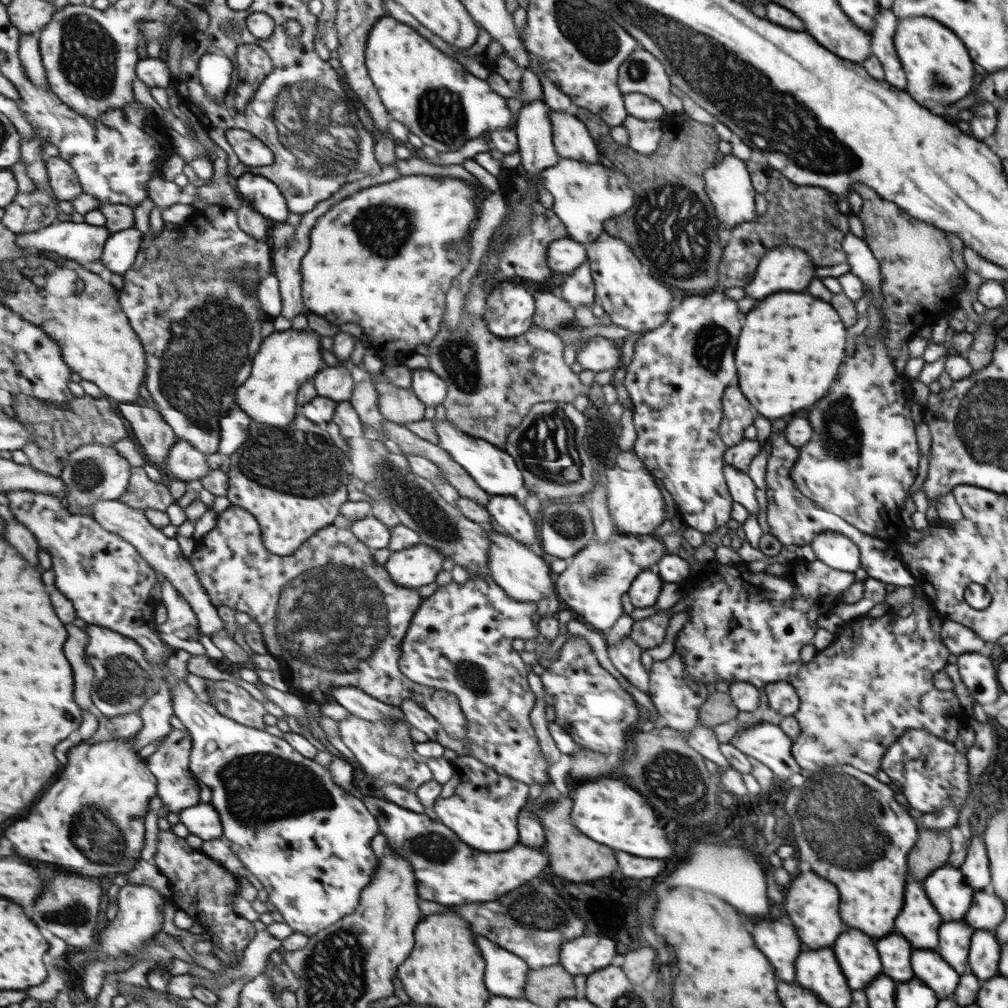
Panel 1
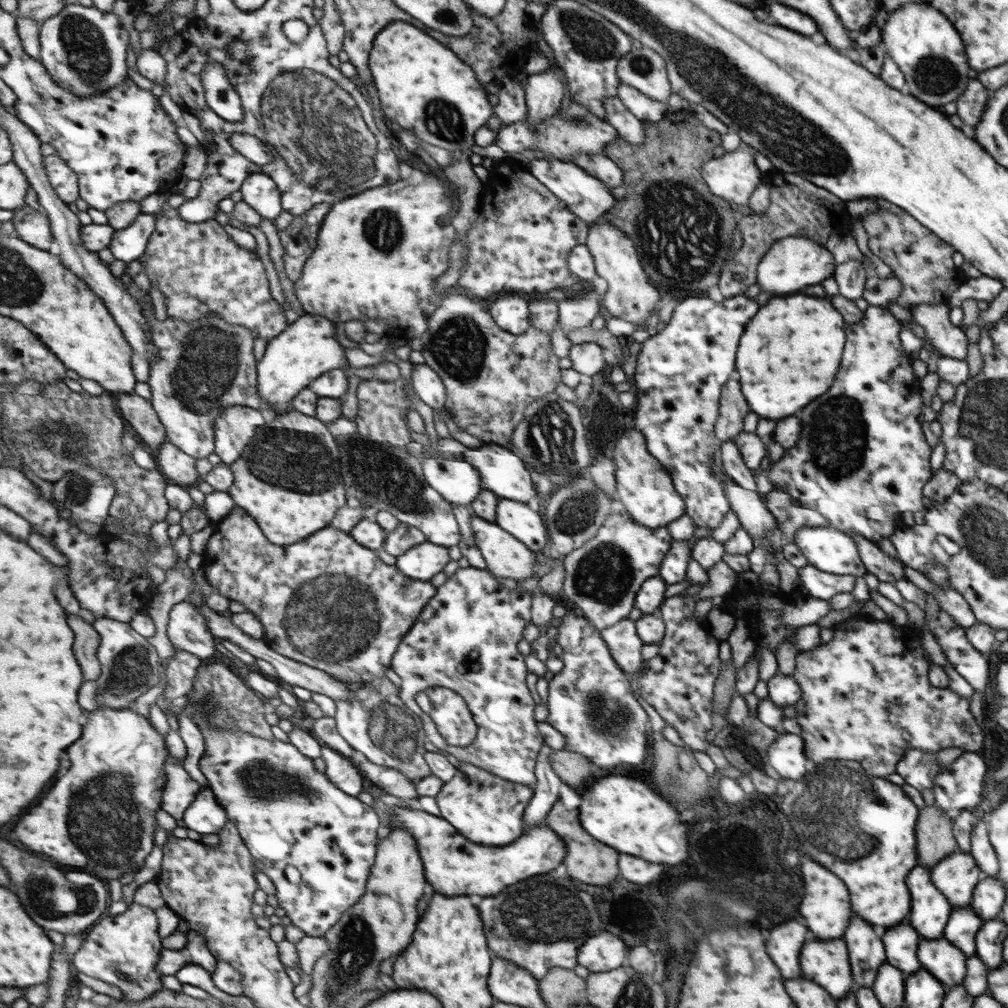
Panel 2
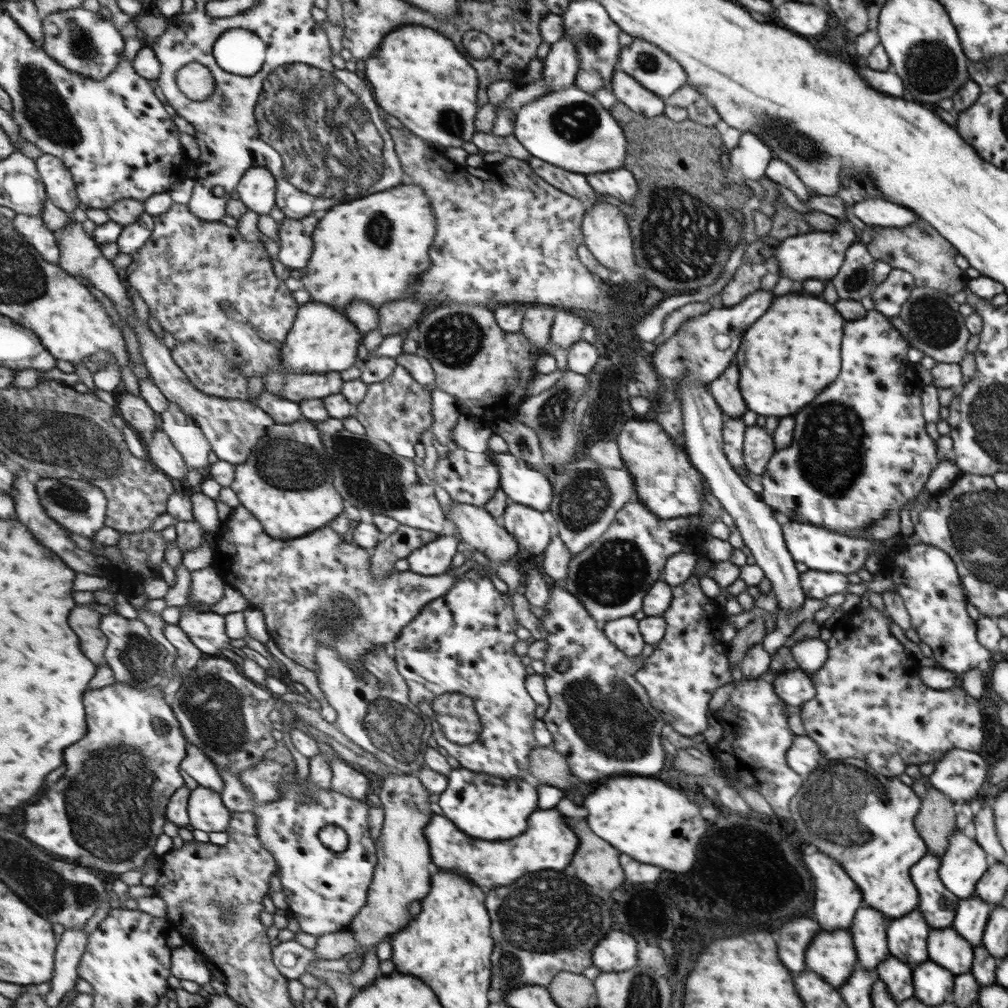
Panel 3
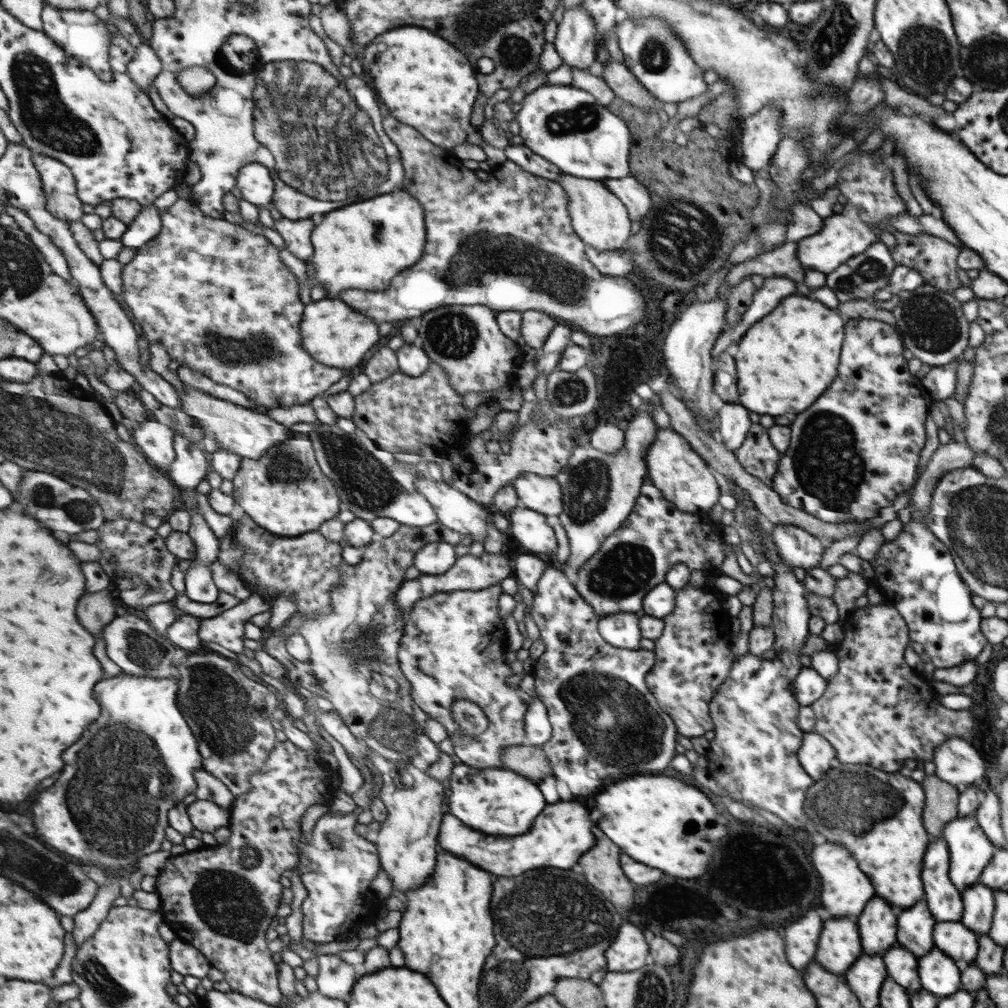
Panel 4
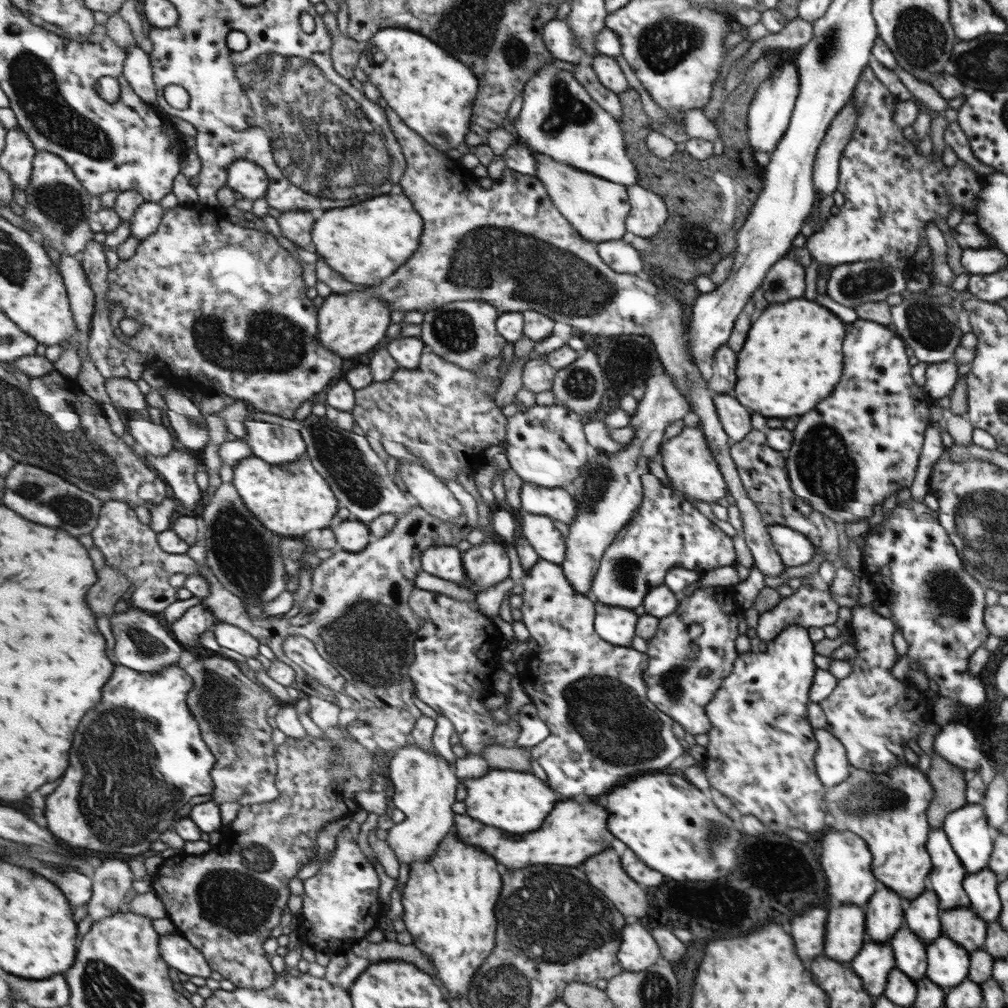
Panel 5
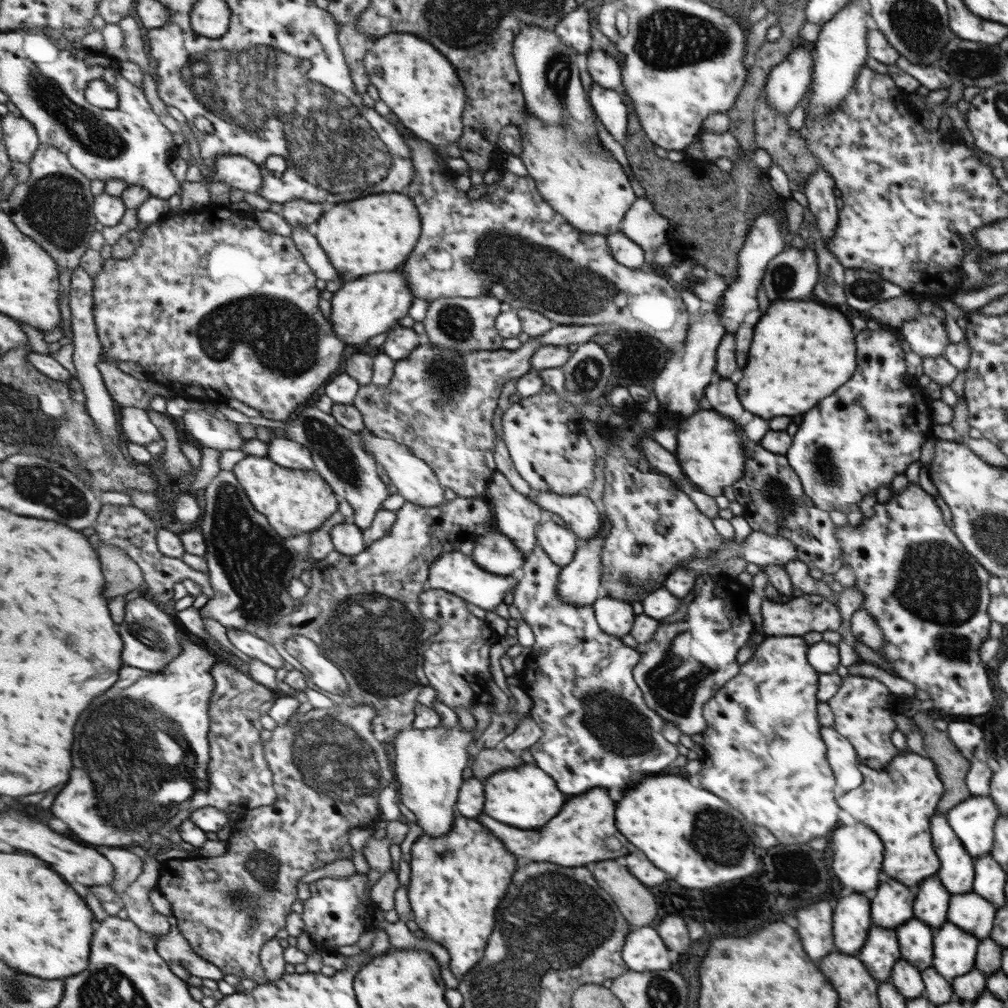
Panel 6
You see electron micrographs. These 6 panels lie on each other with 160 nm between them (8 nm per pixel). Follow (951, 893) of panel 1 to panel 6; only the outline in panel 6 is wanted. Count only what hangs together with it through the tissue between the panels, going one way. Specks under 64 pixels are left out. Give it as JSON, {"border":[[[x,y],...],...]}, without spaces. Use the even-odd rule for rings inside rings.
{"border":[[[970,796],[945,816],[949,828],[974,861],[991,850],[991,828],[999,813],[988,796]]]}

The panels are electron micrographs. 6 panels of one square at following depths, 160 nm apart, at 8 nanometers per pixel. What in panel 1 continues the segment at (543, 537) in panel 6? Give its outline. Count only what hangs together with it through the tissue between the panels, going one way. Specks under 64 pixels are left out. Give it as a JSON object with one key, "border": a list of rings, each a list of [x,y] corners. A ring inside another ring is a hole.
{"border":[[[492,495],[486,507],[492,514],[492,518],[518,541],[529,544],[535,538],[539,538],[537,526],[533,522],[533,518],[529,516],[527,508],[513,495]]]}

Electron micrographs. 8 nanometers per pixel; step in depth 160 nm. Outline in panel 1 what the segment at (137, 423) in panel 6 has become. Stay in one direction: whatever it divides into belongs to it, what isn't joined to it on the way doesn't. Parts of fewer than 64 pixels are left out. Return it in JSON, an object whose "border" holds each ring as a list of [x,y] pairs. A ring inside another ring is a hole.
{"border":[[[179,440],[172,446],[167,470],[174,478],[190,483],[205,478],[211,469],[207,463],[207,455],[197,450],[190,442]]]}

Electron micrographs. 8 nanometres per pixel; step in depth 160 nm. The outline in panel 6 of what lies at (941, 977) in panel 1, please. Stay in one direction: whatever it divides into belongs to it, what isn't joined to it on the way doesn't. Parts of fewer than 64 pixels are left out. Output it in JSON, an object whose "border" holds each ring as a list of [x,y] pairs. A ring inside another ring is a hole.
{"border":[[[973,891],[951,895],[947,922],[952,922],[965,932],[971,933],[980,942],[989,938],[996,909],[994,904]]]}

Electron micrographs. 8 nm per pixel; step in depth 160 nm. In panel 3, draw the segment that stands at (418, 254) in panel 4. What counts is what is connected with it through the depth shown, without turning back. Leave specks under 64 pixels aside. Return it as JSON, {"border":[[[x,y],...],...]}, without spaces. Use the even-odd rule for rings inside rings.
{"border":[[[405,182],[393,190],[385,190],[363,200],[339,204],[326,214],[315,229],[314,251],[308,265],[297,274],[311,300],[331,304],[345,313],[349,304],[357,299],[367,300],[380,309],[386,302],[413,298],[412,284],[419,283],[421,276],[431,268],[429,250],[437,236],[437,218],[433,214],[432,201],[420,184]]]}

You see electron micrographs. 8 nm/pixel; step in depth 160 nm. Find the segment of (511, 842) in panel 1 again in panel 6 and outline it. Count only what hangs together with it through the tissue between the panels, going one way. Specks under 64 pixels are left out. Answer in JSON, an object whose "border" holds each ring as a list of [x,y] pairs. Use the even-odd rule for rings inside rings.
{"border":[[[524,763],[521,766],[492,774],[483,781],[485,782],[485,792],[487,792],[485,812],[489,816],[493,816],[501,822],[513,824],[517,828],[533,830],[533,828],[545,826],[545,822],[549,818],[553,818],[563,804],[563,794],[555,788],[553,780],[537,764]]]}

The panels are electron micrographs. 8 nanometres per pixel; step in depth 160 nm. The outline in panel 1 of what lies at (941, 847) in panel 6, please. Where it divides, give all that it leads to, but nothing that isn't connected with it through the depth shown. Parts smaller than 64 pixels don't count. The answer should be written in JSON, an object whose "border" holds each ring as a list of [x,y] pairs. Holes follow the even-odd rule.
{"border":[[[908,878],[909,892],[905,893],[905,912],[897,917],[897,932],[914,949],[937,950],[939,928],[943,921],[940,913],[931,904],[924,885]]]}

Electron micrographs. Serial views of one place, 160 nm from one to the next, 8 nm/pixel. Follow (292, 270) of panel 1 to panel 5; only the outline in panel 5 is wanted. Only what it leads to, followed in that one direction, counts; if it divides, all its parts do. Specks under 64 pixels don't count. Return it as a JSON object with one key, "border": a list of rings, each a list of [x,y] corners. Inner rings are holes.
{"border":[[[287,211],[278,221],[285,237],[305,250],[314,250],[313,231],[317,217],[311,211]]]}

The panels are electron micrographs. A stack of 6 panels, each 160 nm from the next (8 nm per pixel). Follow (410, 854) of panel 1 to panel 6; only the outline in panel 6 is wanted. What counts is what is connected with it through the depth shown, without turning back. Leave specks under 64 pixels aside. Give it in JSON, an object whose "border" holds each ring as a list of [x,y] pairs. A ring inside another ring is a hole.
{"border":[[[593,788],[593,792],[585,791],[579,796],[573,796],[571,800],[565,802],[565,812],[561,816],[555,816],[545,824],[541,830],[521,830],[513,828],[509,824],[503,824],[487,814],[481,816],[481,822],[499,836],[505,846],[517,856],[517,858],[527,858],[533,862],[551,862],[551,864],[561,864],[565,868],[571,866],[583,866],[587,862],[597,862],[597,860],[611,860],[629,854],[629,848],[633,848],[613,826],[613,810],[615,802],[607,796],[607,790],[603,788]],[[605,838],[617,838],[621,844],[621,850],[607,850],[605,848]]]}

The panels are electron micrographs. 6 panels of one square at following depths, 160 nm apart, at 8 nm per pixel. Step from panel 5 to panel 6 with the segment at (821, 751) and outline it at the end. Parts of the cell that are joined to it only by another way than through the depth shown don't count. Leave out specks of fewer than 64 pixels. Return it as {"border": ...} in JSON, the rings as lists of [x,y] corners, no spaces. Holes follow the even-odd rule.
{"border":[[[832,726],[820,727],[820,732],[828,747],[828,763],[835,773],[840,791],[852,791],[859,787],[863,782],[863,776],[860,773],[860,761],[857,760],[856,749]]]}

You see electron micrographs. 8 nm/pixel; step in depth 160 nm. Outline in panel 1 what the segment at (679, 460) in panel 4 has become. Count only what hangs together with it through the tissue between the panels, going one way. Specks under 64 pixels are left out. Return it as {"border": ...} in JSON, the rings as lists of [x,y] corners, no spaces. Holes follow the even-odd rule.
{"border":[[[631,449],[616,453],[614,467],[602,471],[606,483],[606,507],[612,518],[612,523],[617,530],[623,530],[632,535],[652,534],[661,522],[665,514],[663,498],[659,488],[655,486],[650,472],[641,464],[641,460]]]}

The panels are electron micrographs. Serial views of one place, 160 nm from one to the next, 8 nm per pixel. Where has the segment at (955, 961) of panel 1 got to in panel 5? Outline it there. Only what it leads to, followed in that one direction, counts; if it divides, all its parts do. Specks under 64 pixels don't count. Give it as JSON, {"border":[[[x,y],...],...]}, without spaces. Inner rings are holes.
{"border":[[[985,868],[984,871],[968,874],[963,882],[964,891],[971,901],[970,907],[985,924],[997,919],[1001,910],[997,894],[999,881],[996,874]]]}

